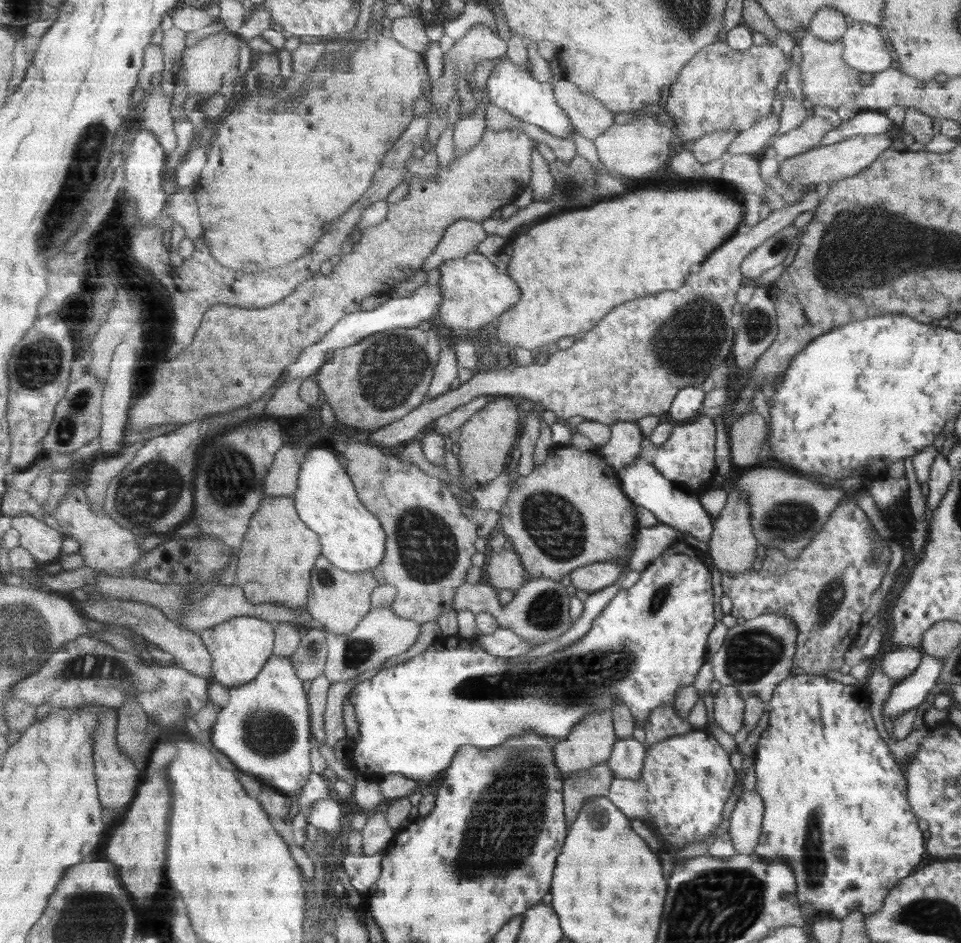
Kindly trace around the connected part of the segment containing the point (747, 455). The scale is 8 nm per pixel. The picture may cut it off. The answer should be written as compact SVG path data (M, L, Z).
M755 411L735 420L729 426L728 435L732 468L754 466L765 437L766 426L763 418Z

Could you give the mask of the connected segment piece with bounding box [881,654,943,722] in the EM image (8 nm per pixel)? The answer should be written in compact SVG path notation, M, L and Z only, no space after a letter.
M922 654L918 667L909 676L895 682L889 690L881 710L883 719L892 722L897 715L920 704L936 684L942 664L943 658Z

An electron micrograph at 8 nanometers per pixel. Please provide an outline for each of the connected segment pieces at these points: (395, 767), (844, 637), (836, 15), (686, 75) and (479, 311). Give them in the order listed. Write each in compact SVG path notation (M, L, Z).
M683 546L669 548L660 559L656 559L643 572L642 577L633 588L620 590L618 596L607 605L607 608L593 622L593 628L580 638L577 642L566 646L562 651L551 653L545 656L530 658L523 657L501 658L490 655L480 647L479 643L471 642L470 638L460 635L451 635L442 638L442 641L433 642L422 653L411 657L404 663L392 667L383 668L375 676L357 683L350 692L348 699L353 704L355 716L360 734L359 743L354 741L348 745L348 751L352 756L351 769L357 773L379 774L381 776L400 774L411 780L435 780L437 774L446 771L453 762L455 755L462 746L471 744L477 748L495 748L505 744L510 736L524 734L524 732L538 732L547 738L559 738L565 740L574 730L575 725L584 719L584 716L591 714L594 710L612 710L615 697L621 698L627 706L631 707L632 715L636 725L641 729L647 726L653 711L659 706L673 705L677 699L677 690L684 686L691 686L695 682L695 674L699 666L705 660L705 640L709 630L713 628L713 594L711 594L711 580L709 572L703 566L703 562L695 562L695 556L684 554Z
M865 486L857 492L845 494L829 513L819 532L813 535L795 559L789 559L781 551L769 547L759 550L762 563L759 570L755 571L749 567L739 574L721 574L722 594L729 596L732 602L729 614L737 620L751 620L763 613L780 612L794 622L797 636L790 674L824 676L828 670L839 669L844 663L843 654L853 645L852 642L862 623L861 612L869 606L869 597L879 587L881 577L889 564L891 552L887 541L878 536L865 513L849 499L860 496L861 492L865 492Z
M822 7L813 14L811 21L805 29L815 38L831 43L842 37L846 27L844 15L839 10L831 7Z
M715 41L711 46L703 48L691 64L684 68L679 82L671 88L670 95L665 102L666 112L676 123L674 131L684 141L697 140L703 135L719 130L747 130L755 124L760 116L765 116L771 110L773 91L779 84L781 74L785 75L789 62L785 59L781 50L773 43L765 43L763 46L751 45L744 51L736 51L723 41Z
M473 252L465 258L445 261L440 266L440 287L444 297L438 315L445 327L478 331L486 328L489 322L495 323L520 301L522 288L508 273L497 272L493 263L494 260L483 253Z

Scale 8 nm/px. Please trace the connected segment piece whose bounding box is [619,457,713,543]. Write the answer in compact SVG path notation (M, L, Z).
M637 457L635 463L619 470L619 476L627 497L634 501L636 506L642 506L652 512L657 522L667 524L683 534L691 534L699 542L708 542L713 534L713 520L703 510L695 495L685 492L683 488L665 478L655 468L654 462L645 462L643 458Z

